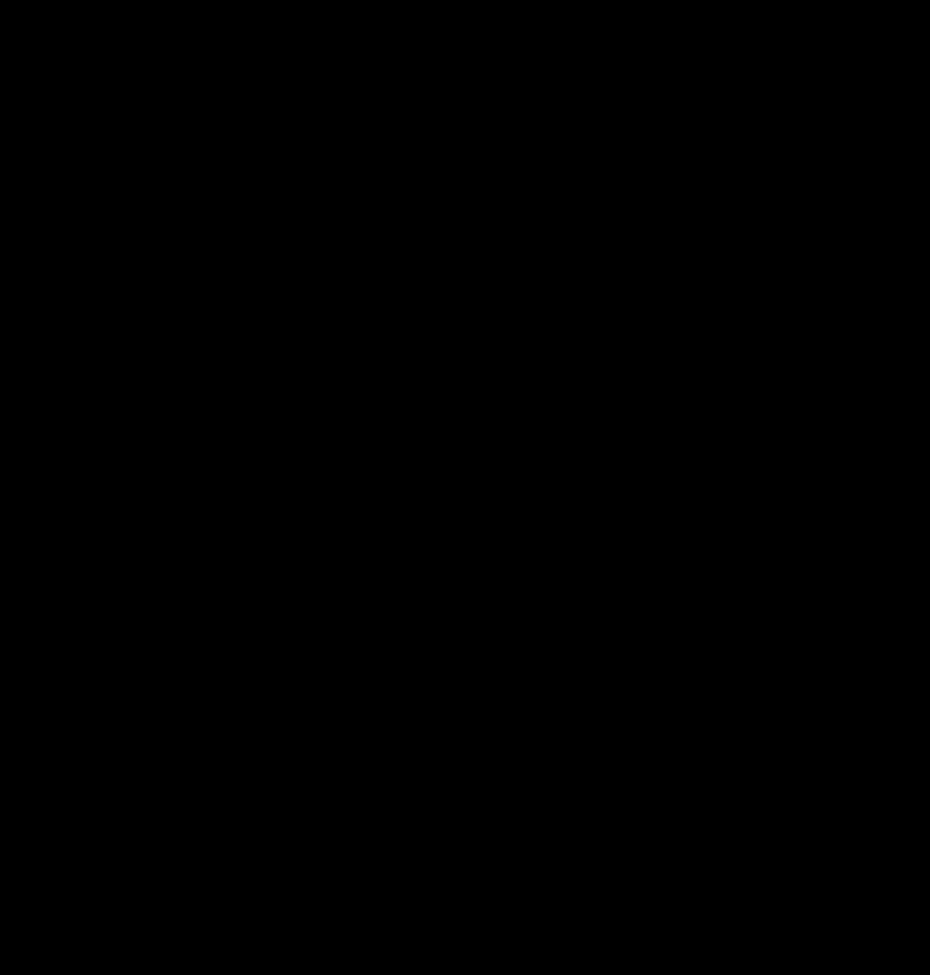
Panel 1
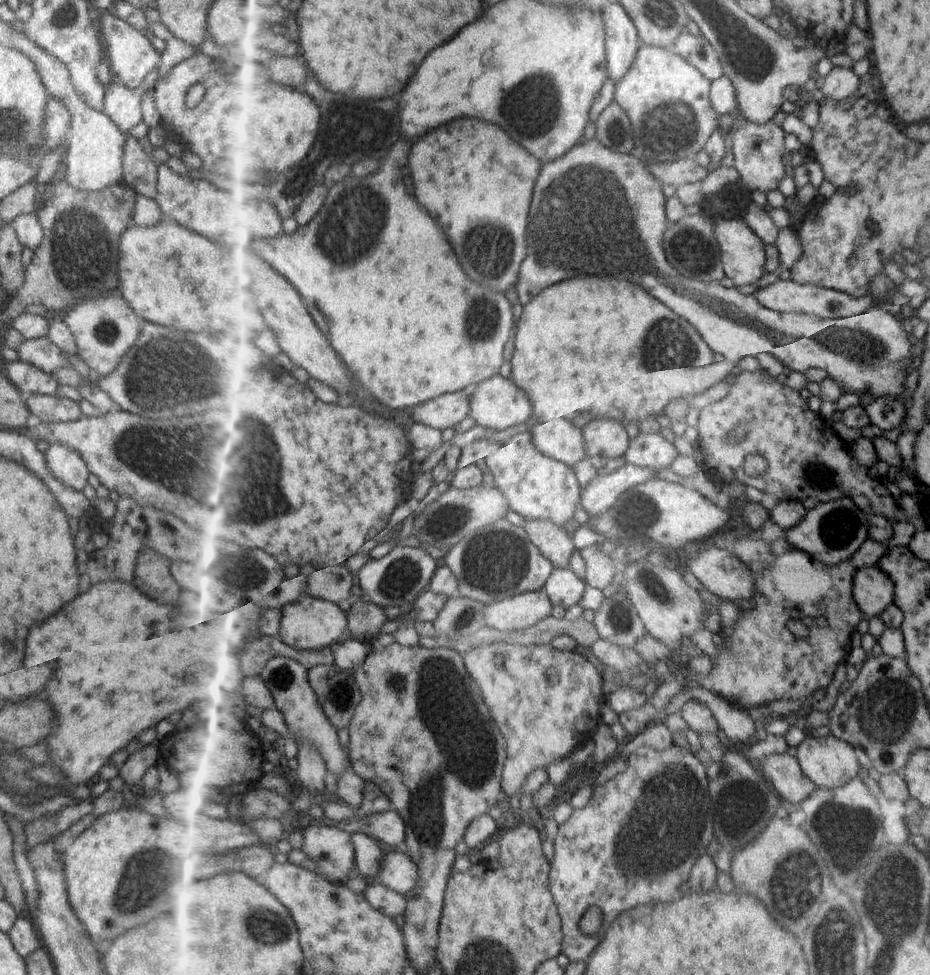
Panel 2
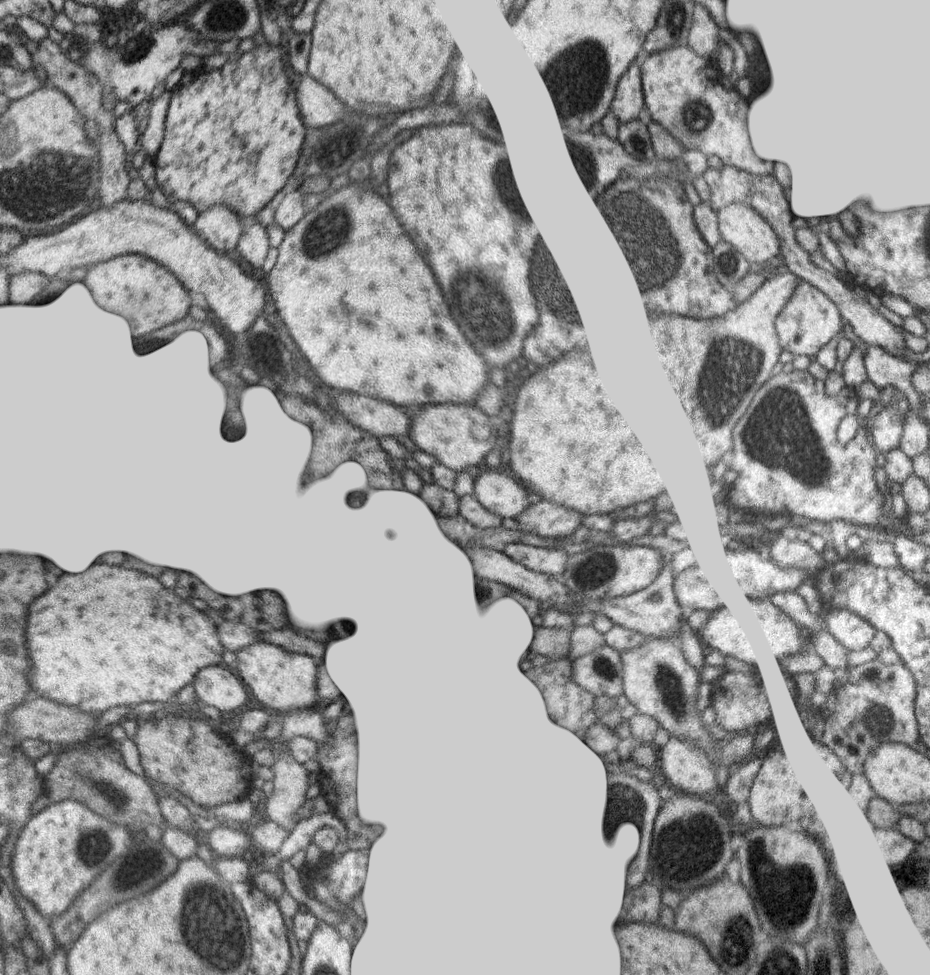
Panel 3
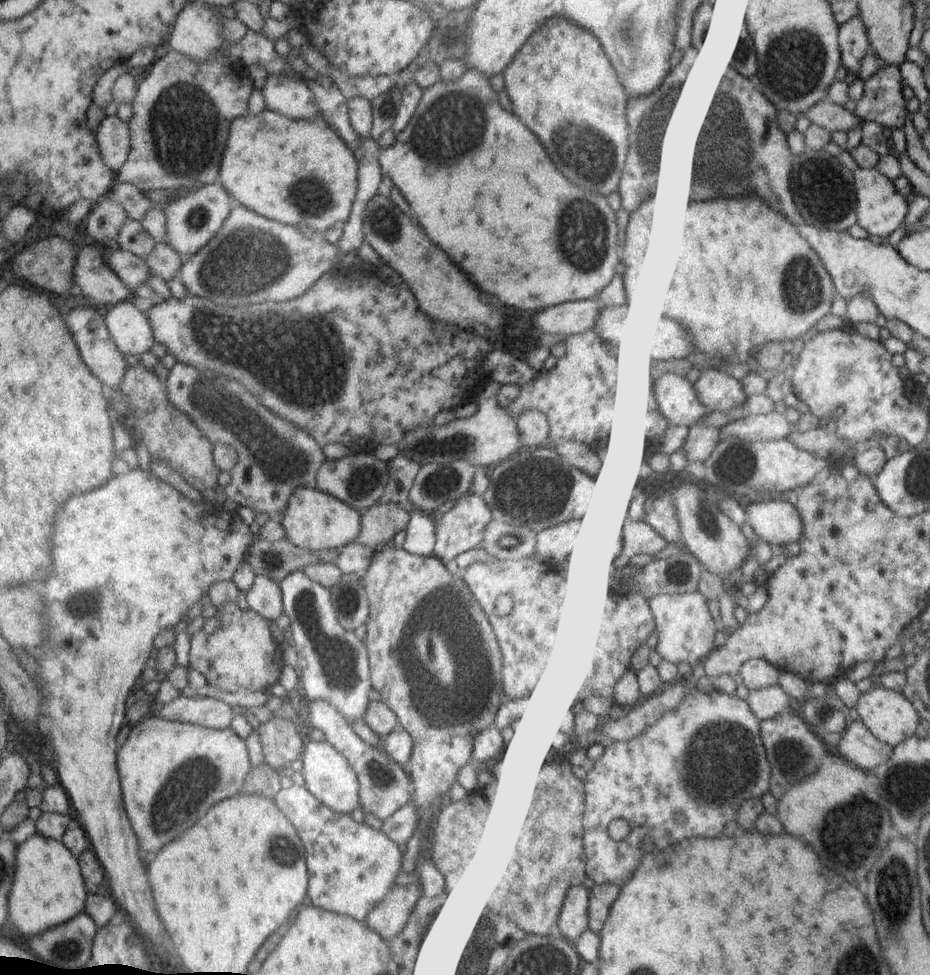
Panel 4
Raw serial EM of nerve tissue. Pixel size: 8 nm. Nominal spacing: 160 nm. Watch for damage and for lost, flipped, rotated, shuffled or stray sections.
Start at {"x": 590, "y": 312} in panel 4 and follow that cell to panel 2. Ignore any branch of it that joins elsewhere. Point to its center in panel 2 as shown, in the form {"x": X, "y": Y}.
{"x": 450, "y": 410}

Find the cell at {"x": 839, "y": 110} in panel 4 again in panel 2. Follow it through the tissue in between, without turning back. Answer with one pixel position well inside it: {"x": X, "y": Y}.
{"x": 685, "y": 172}

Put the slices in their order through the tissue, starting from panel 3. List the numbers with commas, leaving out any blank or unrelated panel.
3, 2, 4

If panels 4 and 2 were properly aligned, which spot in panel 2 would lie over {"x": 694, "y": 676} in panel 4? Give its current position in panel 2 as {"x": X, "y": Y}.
{"x": 647, "y": 724}

